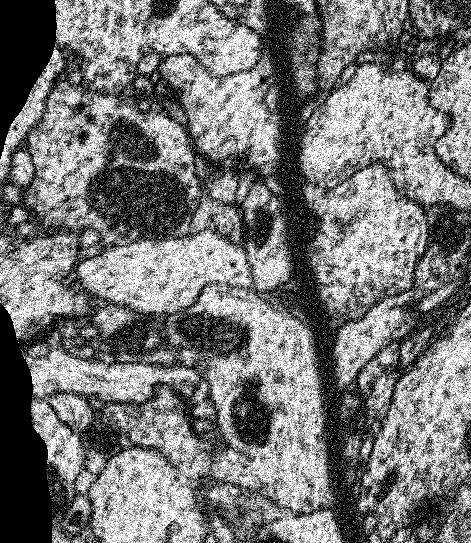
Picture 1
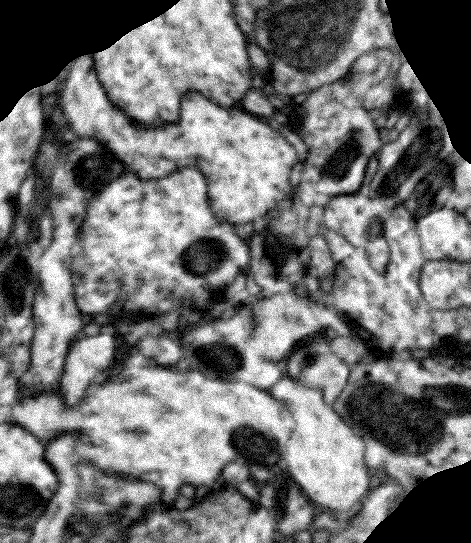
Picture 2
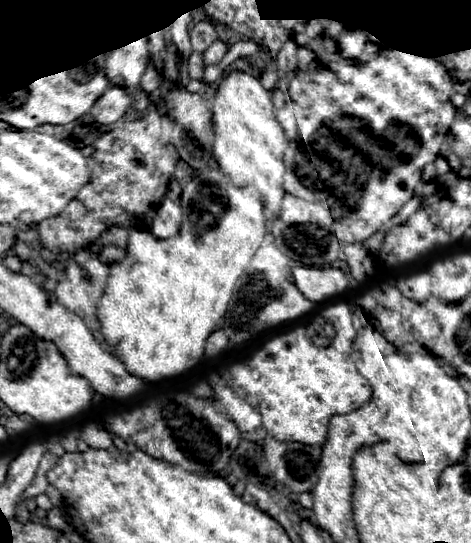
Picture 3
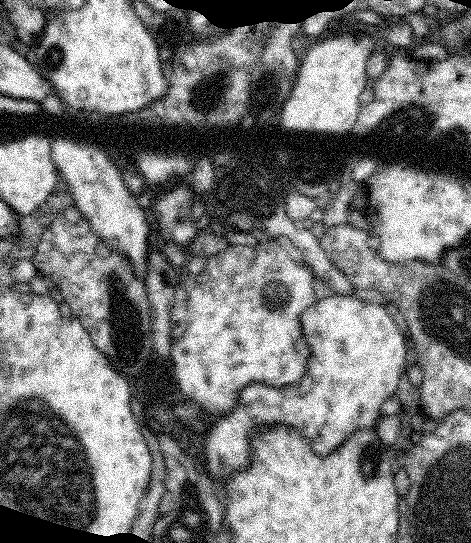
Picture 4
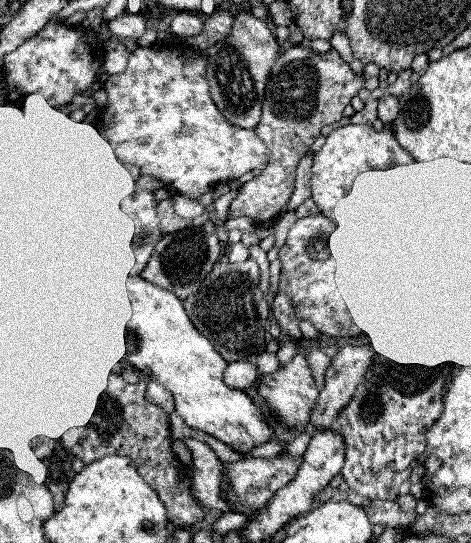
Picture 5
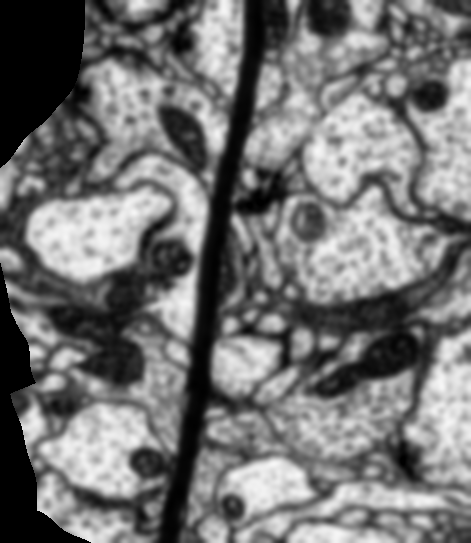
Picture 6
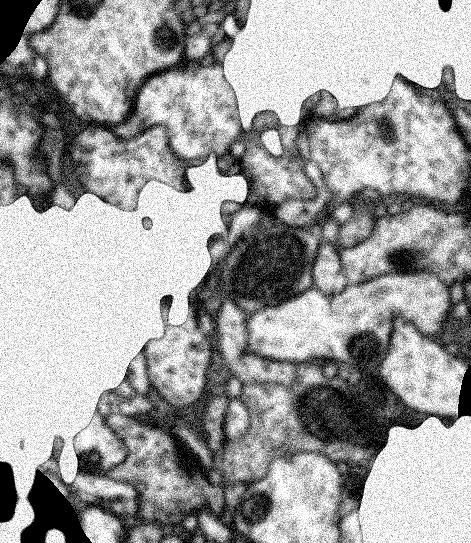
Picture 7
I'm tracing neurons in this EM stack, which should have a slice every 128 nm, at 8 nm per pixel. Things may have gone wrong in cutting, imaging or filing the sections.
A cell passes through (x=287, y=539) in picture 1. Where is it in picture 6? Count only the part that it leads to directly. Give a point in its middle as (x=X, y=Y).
(x=261, y=485)

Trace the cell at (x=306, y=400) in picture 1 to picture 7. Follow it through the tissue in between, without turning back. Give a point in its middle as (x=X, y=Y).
(x=356, y=329)

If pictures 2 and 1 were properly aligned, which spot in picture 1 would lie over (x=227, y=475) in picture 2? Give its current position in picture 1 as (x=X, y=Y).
(x=203, y=375)

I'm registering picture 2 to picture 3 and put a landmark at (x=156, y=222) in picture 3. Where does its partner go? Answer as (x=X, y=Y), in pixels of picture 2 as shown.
(x=225, y=477)

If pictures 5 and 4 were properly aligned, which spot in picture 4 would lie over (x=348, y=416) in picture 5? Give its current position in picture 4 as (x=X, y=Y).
(x=128, y=253)

